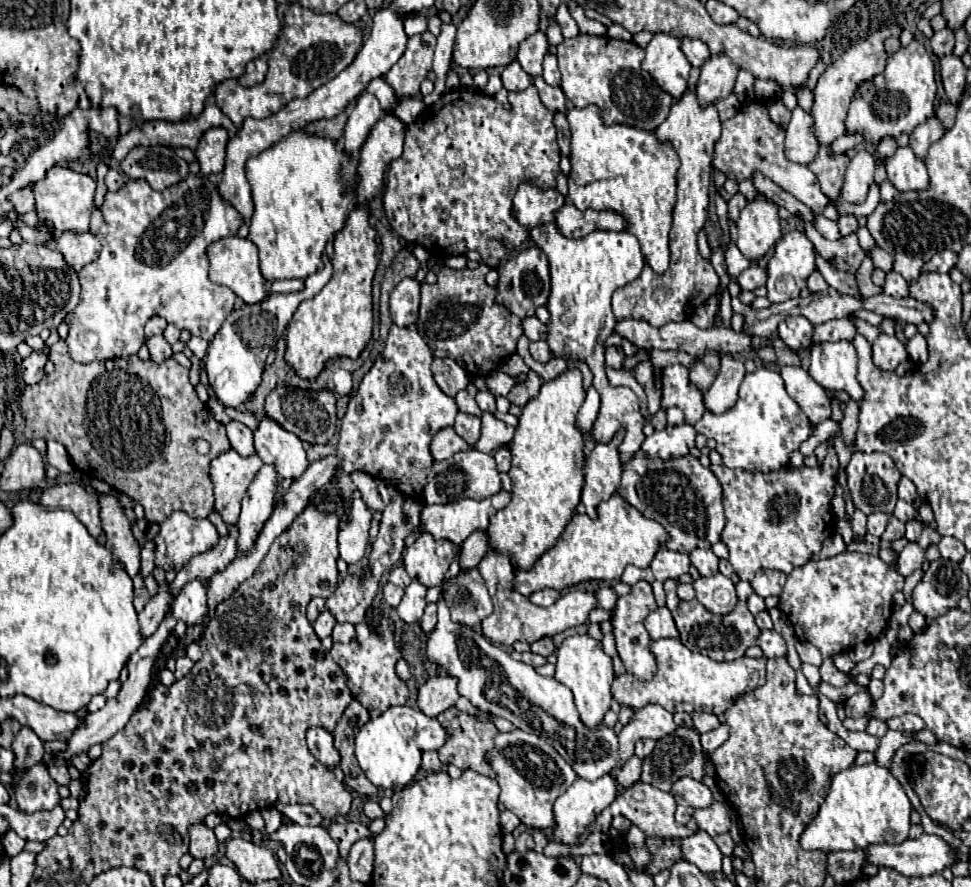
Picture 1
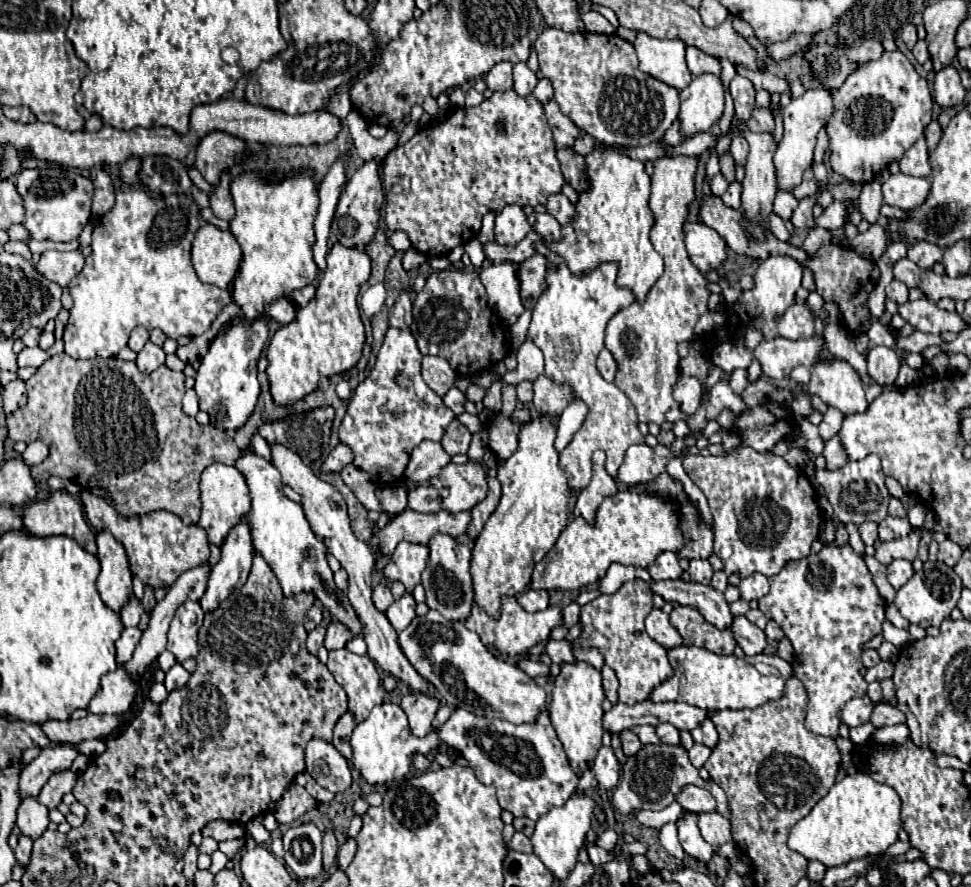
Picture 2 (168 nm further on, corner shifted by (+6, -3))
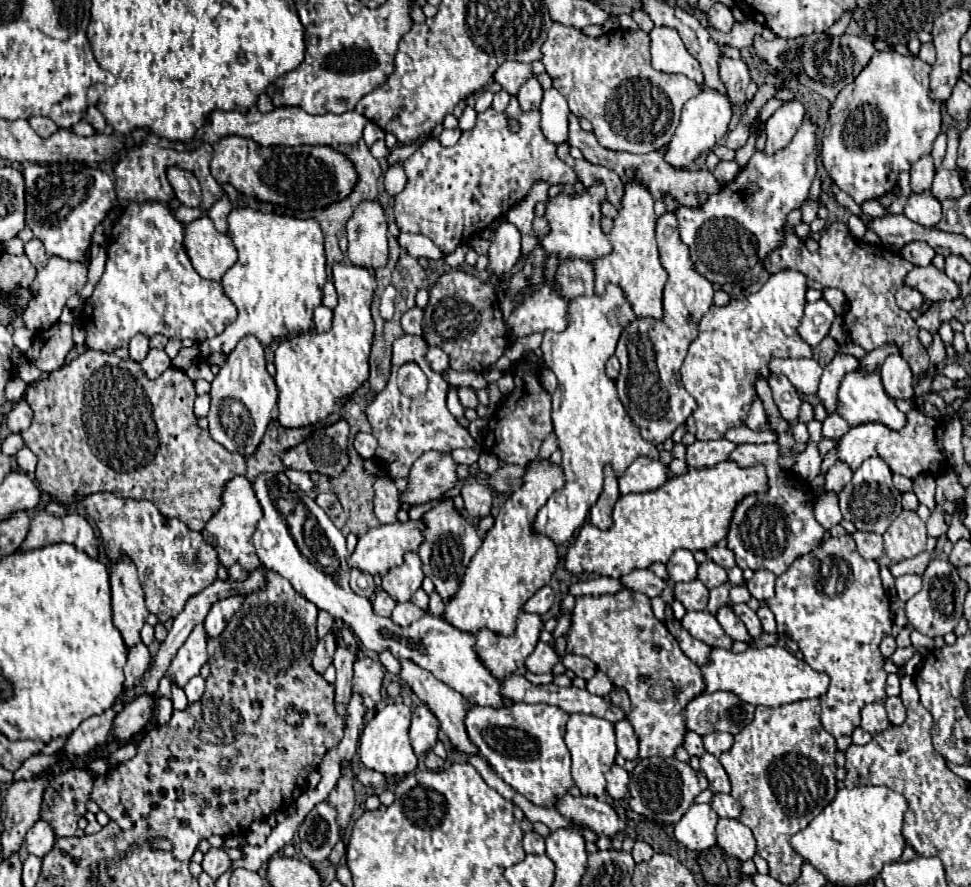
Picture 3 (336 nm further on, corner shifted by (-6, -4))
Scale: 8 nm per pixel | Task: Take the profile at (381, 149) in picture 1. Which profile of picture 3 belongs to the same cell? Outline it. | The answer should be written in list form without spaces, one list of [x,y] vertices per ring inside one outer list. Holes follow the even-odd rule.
[[[362,200],[346,222],[348,258],[356,266],[374,270],[388,260],[388,222],[378,200]]]

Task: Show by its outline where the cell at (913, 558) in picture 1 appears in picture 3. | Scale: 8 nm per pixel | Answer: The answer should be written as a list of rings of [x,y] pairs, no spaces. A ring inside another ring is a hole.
[[[904,574],[896,578],[896,590],[898,590],[898,598],[900,600],[908,600],[912,598],[918,590],[922,588],[922,578],[918,574]]]

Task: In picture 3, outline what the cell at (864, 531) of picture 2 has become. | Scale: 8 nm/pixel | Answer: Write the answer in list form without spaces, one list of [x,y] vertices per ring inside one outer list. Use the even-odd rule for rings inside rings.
[[[856,532],[856,534],[852,534],[852,538],[856,540],[858,552],[864,558],[878,560],[884,554],[884,538],[882,538],[882,534],[876,534],[876,532]]]

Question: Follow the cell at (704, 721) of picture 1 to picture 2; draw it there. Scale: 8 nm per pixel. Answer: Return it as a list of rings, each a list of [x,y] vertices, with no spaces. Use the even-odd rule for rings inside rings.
[[[708,719],[708,723],[702,723],[700,727],[696,727],[696,731],[692,731],[692,739],[694,739],[694,743],[702,743],[712,749],[718,743],[718,731],[716,731],[714,723]]]

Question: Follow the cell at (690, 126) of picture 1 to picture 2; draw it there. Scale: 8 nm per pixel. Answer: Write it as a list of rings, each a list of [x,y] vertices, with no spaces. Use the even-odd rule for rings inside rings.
[[[662,157],[654,161],[652,195],[648,201],[648,207],[654,213],[650,241],[664,259],[664,275],[654,283],[644,303],[634,301],[624,311],[618,311],[606,327],[606,349],[618,365],[614,385],[632,401],[642,423],[662,425],[666,421],[666,413],[680,407],[674,399],[674,385],[680,377],[678,345],[694,339],[694,327],[708,311],[708,281],[690,263],[682,231],[686,209],[694,201],[696,163],[696,157]]]

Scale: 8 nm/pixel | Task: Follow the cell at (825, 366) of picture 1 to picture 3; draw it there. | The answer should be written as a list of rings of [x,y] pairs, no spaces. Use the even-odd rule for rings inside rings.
[[[854,370],[848,372],[842,380],[840,380],[840,388],[838,388],[838,404],[836,404],[836,412],[850,424],[850,426],[858,426],[864,422],[882,422],[892,430],[900,430],[906,424],[906,416],[894,406],[892,398],[884,392],[884,386],[880,382],[880,374],[878,372],[864,372],[864,370]]]

